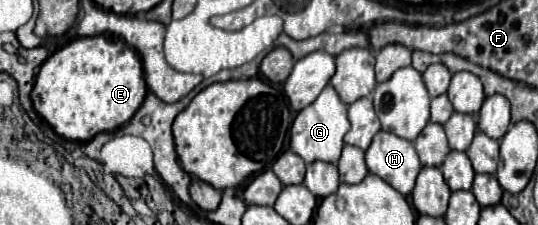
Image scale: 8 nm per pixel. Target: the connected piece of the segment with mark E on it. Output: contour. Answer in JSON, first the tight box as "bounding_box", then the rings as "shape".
{"bounding_box":[32,35,146,141],"shape":[[[94,35],[74,39],[40,65],[32,105],[60,137],[90,141],[98,133],[124,125],[138,111],[146,93],[138,53],[118,35]]]}

